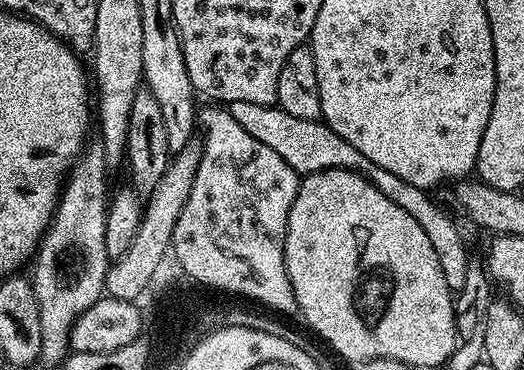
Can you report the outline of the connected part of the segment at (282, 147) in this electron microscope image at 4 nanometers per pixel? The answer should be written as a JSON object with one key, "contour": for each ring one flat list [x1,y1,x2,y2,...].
{"contour":[[234,101,227,104,226,109,230,117,234,117,234,121,238,121,238,125,246,129,246,133,250,133,250,137,274,149,274,153,278,153,278,157,282,157,282,161,286,161,286,165,290,165,290,169,294,169,301,177,326,169,346,169,367,175,375,187,382,189,382,193,386,193,386,197,390,197,390,201,398,205,398,209,406,209,406,213,410,213,410,217,414,217,414,221,422,225,430,245,434,245,434,253,438,253,442,273,446,273,446,285,453,293,462,289,462,281,466,281,466,269,470,262,468,251,464,248,464,239,460,236,455,221,428,196,431,194,425,188,410,185,402,181,402,177,386,173,386,169,370,166,368,159,362,157,362,153,358,153,358,149,354,149,350,141,342,141,342,137,338,137,338,133,334,133,334,129,330,129,320,119,290,117,290,113,286,113,278,105,267,107,254,105,250,101]]}

